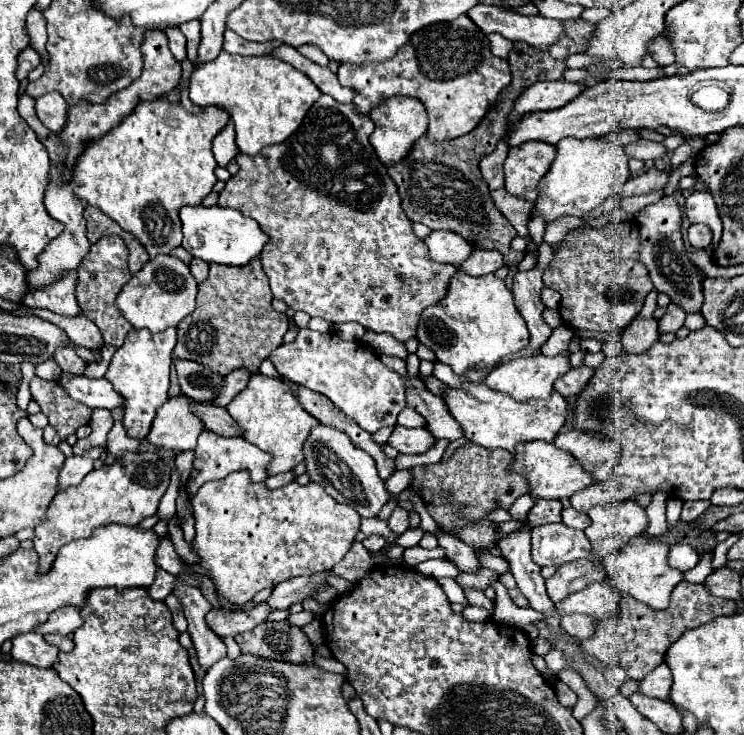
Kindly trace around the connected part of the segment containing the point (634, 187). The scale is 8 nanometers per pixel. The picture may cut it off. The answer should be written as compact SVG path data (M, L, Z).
M655 166L655 168L649 168L647 172L643 172L641 176L627 180L627 182L625 182L625 188L621 188L619 194L623 194L623 196L645 194L645 192L663 188L663 186L667 184L667 178L669 178L667 172L665 172L665 170L659 170L659 168Z

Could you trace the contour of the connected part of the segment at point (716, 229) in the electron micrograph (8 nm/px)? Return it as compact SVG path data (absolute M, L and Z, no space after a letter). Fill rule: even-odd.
M695 192L693 196L686 199L685 212L691 224L701 222L711 226L713 242L711 242L711 246L705 248L705 252L711 256L715 246L719 246L719 240L721 240L721 218L717 214L713 196L709 192Z

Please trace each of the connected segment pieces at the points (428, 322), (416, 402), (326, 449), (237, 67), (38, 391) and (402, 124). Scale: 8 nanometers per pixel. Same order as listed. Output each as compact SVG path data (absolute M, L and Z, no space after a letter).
M457 272L441 304L427 308L417 326L417 340L431 348L439 362L449 364L455 374L495 368L503 356L529 346L529 330L513 304L513 294L495 274L473 278Z
M383 356L379 358L389 370L397 372L405 384L405 394L407 394L407 406L417 410L423 418L427 418L427 428L435 438L445 438L445 440L457 440L463 436L461 428L455 424L453 416L445 408L445 402L435 396L433 392L427 390L425 382L417 376L411 378L407 374L407 366L403 360L393 358L393 356Z
M317 424L315 428L311 428L311 434L303 444L303 454L311 482L323 486L329 496L333 496L341 504L355 508L361 516L377 516L381 506L389 500L383 480L377 476L375 460L361 448L357 448L339 428L327 424Z
M221 52L213 62L201 64L191 74L189 98L193 104L223 108L235 122L239 152L255 156L261 148L281 144L303 122L307 110L321 96L321 90L293 66L271 56L237 56Z
M33 378L29 382L31 398L41 406L41 412L49 418L49 426L59 434L61 440L67 440L77 432L79 426L91 422L91 408L81 402L69 400L63 388L57 382L45 382L41 378Z
M395 96L393 100L387 100L381 108L375 108L369 114L369 118L377 124L373 134L369 136L369 142L385 166L399 164L401 160L405 160L413 144L427 132L427 116L423 104L419 104L419 100L405 98L405 96Z

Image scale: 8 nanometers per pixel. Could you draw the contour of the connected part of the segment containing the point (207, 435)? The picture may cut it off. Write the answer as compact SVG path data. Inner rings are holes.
M203 430L195 448L195 460L193 460L193 470L191 470L191 478L189 478L189 498L193 498L197 494L197 490L211 480L221 480L225 476L229 476L235 470L245 470L249 472L253 482L263 482L267 478L265 468L269 464L269 452L259 450L257 446L245 442L241 436L235 438L225 438L225 436L217 436L211 430Z

